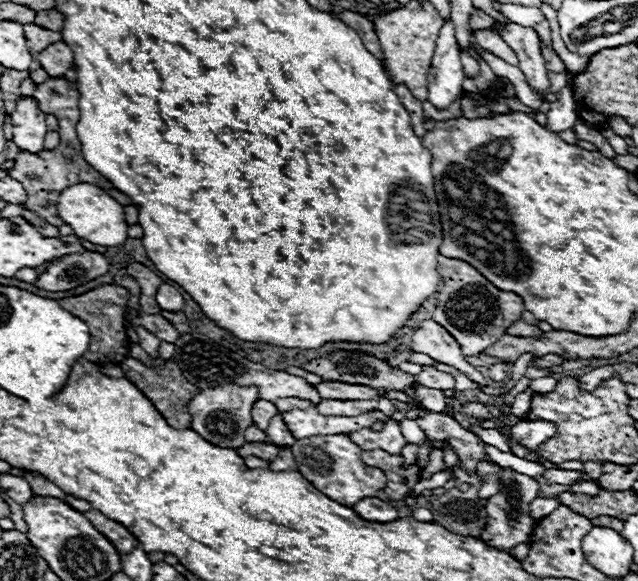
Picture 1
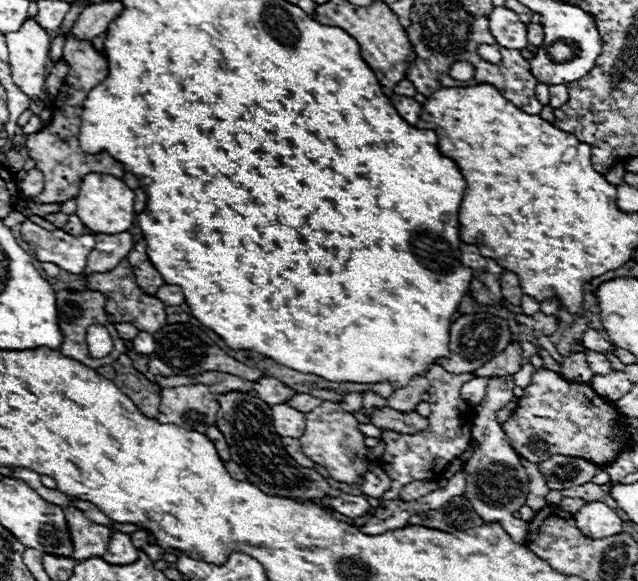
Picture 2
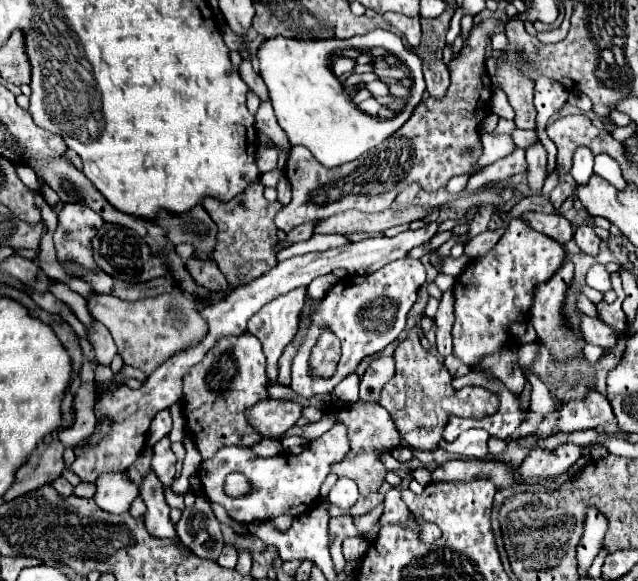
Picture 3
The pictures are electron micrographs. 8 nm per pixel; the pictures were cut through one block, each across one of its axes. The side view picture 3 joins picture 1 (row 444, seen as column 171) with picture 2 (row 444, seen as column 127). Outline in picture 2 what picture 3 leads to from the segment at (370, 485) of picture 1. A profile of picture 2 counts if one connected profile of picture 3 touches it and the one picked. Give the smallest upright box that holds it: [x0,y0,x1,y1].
[300,402,368,482]

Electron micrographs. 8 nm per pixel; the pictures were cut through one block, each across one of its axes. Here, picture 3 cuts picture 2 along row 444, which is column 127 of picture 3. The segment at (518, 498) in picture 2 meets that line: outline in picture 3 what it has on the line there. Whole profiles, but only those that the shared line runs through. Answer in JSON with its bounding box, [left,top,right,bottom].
[94,474,138,514]

